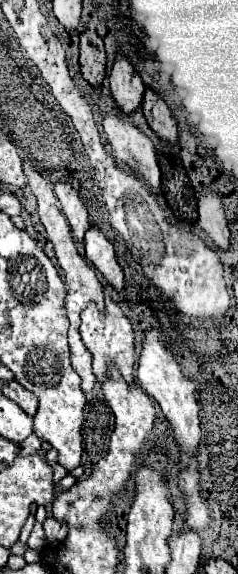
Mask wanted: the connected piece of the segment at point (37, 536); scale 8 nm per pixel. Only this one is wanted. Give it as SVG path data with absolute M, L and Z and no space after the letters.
M38 521L35 522L33 530L28 538L27 545L34 550L41 550L46 545L46 536L43 526Z

